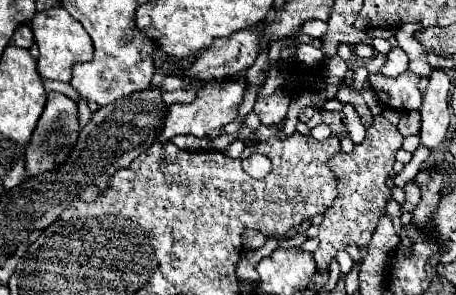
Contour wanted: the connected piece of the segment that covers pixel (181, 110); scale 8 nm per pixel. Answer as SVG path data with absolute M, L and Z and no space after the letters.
M241 76L237 80L217 80L217 82L205 82L199 90L197 90L197 98L189 104L171 104L167 110L167 118L165 118L165 126L163 126L163 142L171 140L173 136L179 134L193 134L203 138L209 130L219 130L221 126L233 122L237 118L237 106L243 102L243 94L247 88L247 78Z

